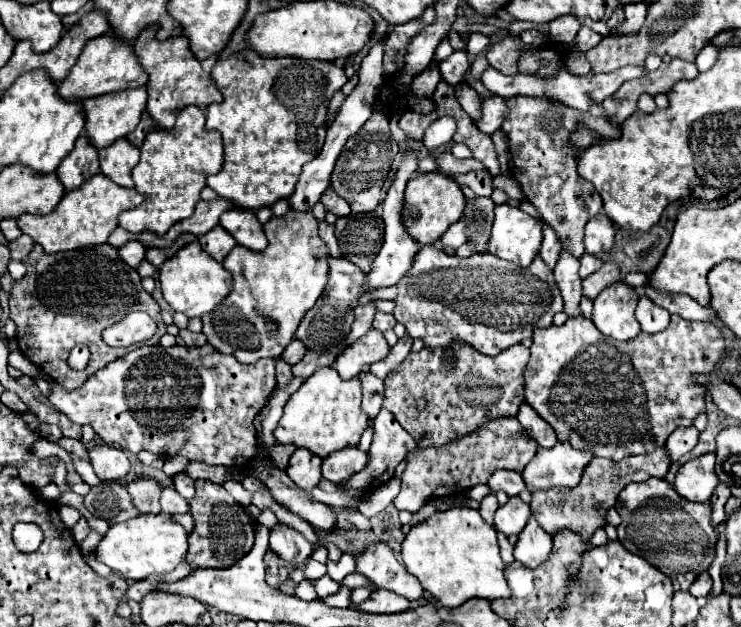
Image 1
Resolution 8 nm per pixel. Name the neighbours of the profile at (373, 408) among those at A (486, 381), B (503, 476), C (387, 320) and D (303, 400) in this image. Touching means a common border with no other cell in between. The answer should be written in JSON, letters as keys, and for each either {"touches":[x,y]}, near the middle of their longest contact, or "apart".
{"A":{"touches":[383,393]},"B":"apart","C":"apart","D":{"touches":[362,399]}}

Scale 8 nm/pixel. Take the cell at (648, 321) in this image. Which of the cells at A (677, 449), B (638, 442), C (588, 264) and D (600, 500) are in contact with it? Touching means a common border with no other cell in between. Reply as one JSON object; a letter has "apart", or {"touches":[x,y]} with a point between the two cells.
{"A":"apart","B":{"touches":[658,331]},"C":"apart","D":"apart"}

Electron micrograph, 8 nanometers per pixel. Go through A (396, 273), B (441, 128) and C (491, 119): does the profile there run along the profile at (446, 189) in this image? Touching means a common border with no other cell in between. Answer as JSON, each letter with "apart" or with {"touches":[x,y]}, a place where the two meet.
{"A":{"touches":[401,210]},"B":"apart","C":"apart"}

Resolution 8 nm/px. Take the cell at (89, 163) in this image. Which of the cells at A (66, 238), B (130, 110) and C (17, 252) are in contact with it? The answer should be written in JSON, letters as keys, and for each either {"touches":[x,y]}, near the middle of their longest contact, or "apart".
{"A":{"touches":[83,182]},"B":{"touches":[90,141]},"C":"apart"}

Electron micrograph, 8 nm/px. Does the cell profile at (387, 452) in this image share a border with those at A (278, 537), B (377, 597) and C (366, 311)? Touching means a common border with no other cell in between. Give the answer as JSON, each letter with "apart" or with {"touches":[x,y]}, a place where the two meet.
{"A":"apart","B":"apart","C":"apart"}

